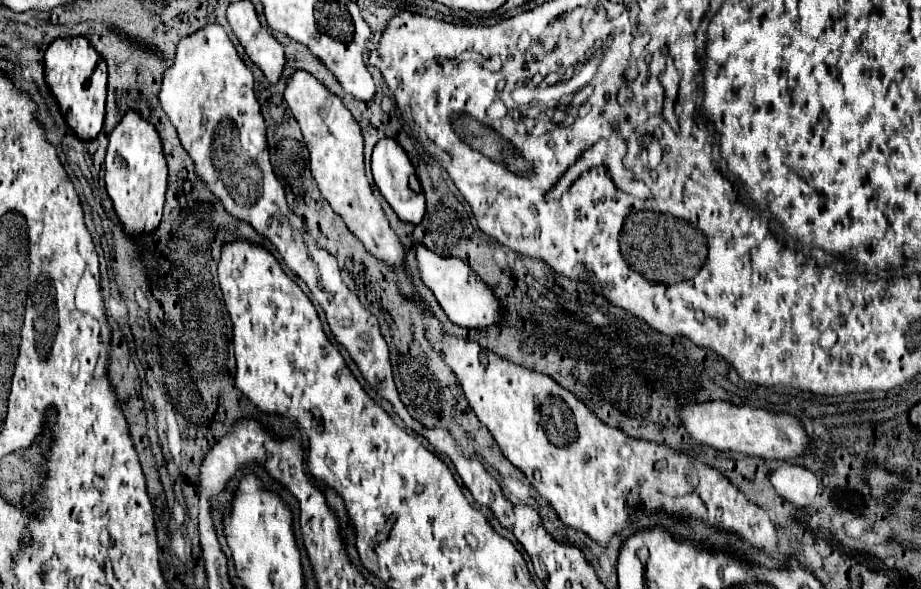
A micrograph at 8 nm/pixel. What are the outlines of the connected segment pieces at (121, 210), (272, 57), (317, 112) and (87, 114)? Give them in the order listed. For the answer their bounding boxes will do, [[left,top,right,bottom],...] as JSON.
[[104,114,168,238],[228,2,284,84],[284,70,426,306],[44,38,108,142]]

